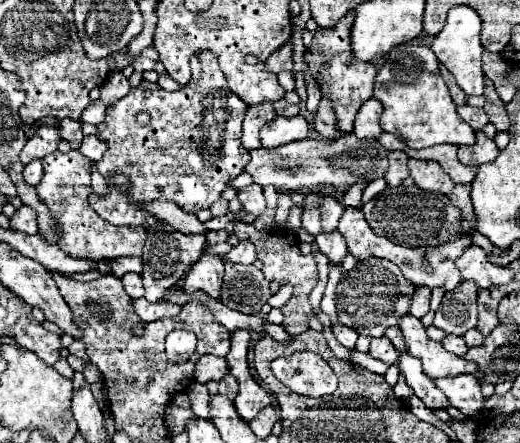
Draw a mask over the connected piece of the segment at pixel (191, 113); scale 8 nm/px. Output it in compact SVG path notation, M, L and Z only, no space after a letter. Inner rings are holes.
M200 51L202 79L188 83L180 91L164 91L158 83L142 81L126 97L106 109L106 129L98 137L106 143L104 157L96 163L102 177L108 181L108 193L90 193L92 209L114 225L154 227L160 223L138 207L146 199L168 199L188 213L210 209L220 199L222 191L244 171L250 161L250 151L240 143L240 127L248 105L234 95L210 51ZM148 111L150 125L140 127L136 113ZM122 173L130 181L130 189L122 191L112 185L112 175Z

